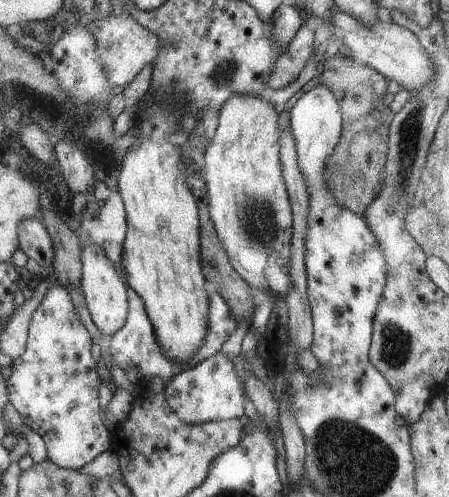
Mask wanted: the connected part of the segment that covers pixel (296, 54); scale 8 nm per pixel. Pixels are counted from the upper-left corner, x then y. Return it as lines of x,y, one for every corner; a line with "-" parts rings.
303,22
289,49
274,62
274,72
268,82
270,91
284,89
298,79
300,72
304,72
306,62
314,54
314,43
315,33

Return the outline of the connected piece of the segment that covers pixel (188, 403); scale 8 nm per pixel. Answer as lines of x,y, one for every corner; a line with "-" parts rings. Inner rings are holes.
218,351
199,362
195,367
189,367
168,382
163,390
170,408
178,418
186,424
206,424
210,421
230,420
239,418
242,414
242,388
238,384
238,376
234,364
226,354

